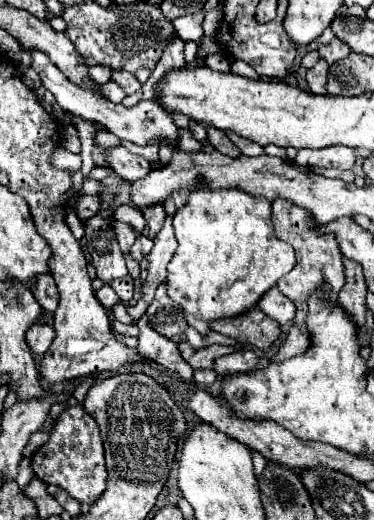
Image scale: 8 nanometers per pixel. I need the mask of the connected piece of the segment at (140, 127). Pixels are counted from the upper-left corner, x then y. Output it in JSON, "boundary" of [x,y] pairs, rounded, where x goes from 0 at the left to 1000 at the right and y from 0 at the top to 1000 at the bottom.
{"boundary":[[[70,94],[86,110],[86,133],[107,144],[112,163],[150,187],[155,202],[193,217],[193,221],[214,221],[219,229],[235,233],[262,233],[273,237],[294,256],[305,256],[321,267],[353,271],[364,279],[396,279],[396,275],[417,275],[417,279],[449,279],[460,290],[476,290],[476,267],[481,267],[481,252],[471,244],[471,237],[460,233],[460,225],[449,225],[449,217],[439,217],[439,210],[428,210],[428,202],[417,202],[417,194],[374,194],[369,202],[337,210],[332,202],[310,202],[267,183],[251,179],[230,179],[225,171],[214,171],[209,163],[198,163],[193,156],[182,156],[171,148],[171,140],[139,125],[139,117],[123,110],[123,102],[112,102],[107,94]]]}

